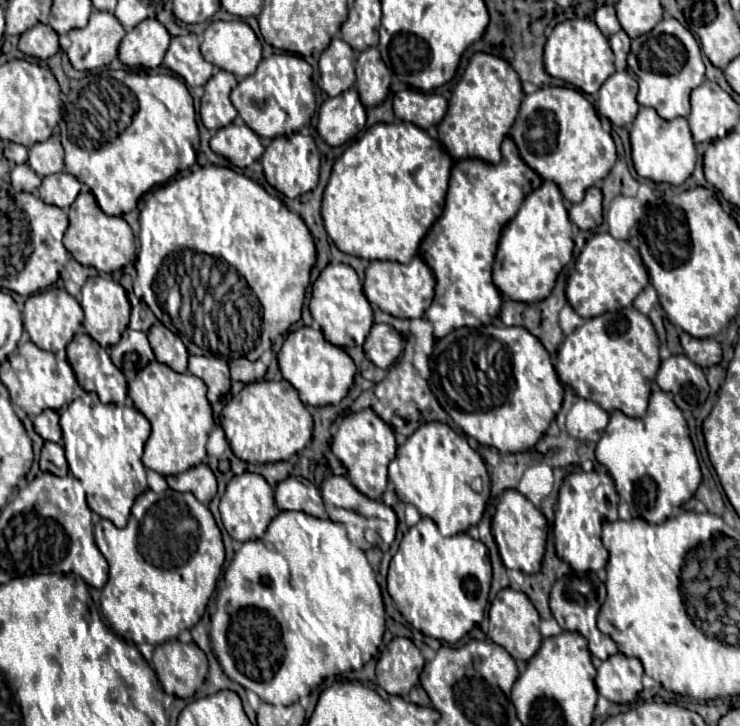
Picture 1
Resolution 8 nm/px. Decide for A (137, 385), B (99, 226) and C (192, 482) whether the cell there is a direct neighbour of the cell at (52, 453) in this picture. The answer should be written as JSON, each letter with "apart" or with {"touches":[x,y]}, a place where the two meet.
{"A":"apart","B":"apart","C":"apart"}

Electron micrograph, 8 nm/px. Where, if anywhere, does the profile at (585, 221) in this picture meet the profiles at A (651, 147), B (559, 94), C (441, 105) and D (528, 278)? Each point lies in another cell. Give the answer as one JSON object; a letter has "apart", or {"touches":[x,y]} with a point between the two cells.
{"A":"apart","B":{"touches":[583,196]},"C":"apart","D":{"touches":[568,215]}}

